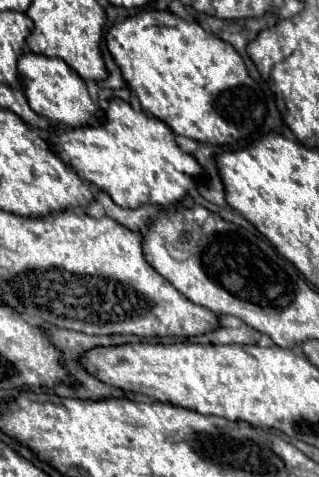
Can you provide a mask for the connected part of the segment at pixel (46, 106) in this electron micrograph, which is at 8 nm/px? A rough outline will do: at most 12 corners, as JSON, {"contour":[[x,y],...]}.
{"contour":[[25,51],[17,73],[35,113],[69,127],[101,121],[63,59]]}

